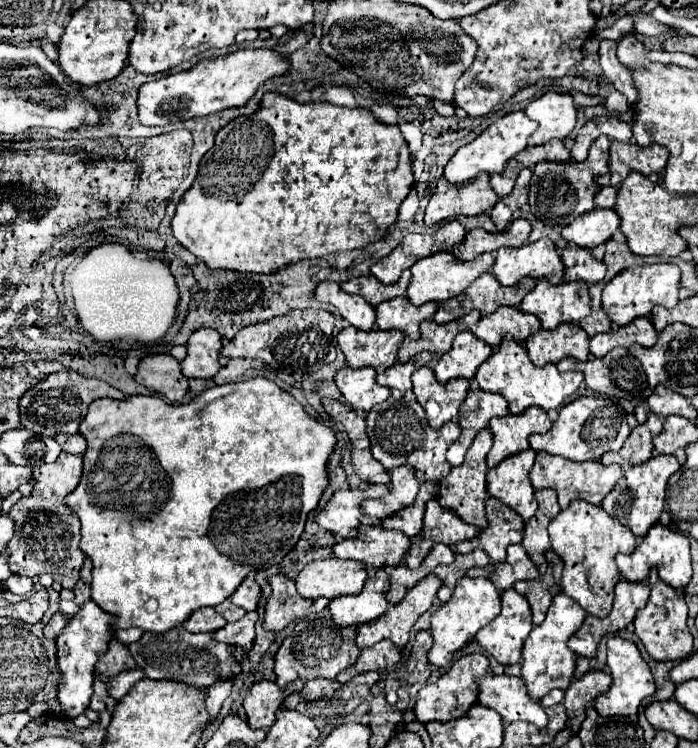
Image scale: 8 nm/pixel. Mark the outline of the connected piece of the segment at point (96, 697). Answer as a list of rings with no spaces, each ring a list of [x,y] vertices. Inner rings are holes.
[[[94,674],[94,694],[90,700],[90,708],[98,712],[98,710],[112,710],[114,706],[116,706],[116,700],[108,694],[106,684],[98,678],[98,674]]]

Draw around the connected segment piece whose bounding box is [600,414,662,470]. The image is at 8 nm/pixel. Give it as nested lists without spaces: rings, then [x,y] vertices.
[[[650,414],[648,420],[640,426],[636,426],[630,436],[626,438],[624,446],[618,452],[606,452],[602,456],[602,464],[620,464],[622,470],[628,470],[632,466],[638,466],[646,460],[652,458],[654,446],[652,446],[652,438],[656,434],[660,434],[662,430],[662,420],[656,414]]]

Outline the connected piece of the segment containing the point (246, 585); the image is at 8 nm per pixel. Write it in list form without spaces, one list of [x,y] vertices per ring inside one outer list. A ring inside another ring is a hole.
[[[248,574],[248,576],[244,578],[244,582],[238,586],[238,590],[230,596],[230,602],[238,604],[238,606],[244,608],[244,610],[256,610],[260,596],[262,596],[260,584],[256,582],[254,574]]]

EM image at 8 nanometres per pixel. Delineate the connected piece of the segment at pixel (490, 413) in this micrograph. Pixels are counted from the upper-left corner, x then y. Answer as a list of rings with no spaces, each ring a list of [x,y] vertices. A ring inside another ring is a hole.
[[[470,390],[466,400],[460,406],[460,438],[448,448],[448,462],[452,466],[460,466],[464,462],[464,454],[470,448],[478,430],[488,428],[488,422],[494,416],[506,416],[508,402],[500,394],[490,394],[484,390]]]

